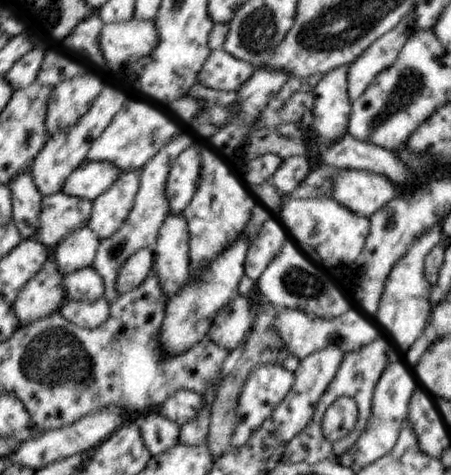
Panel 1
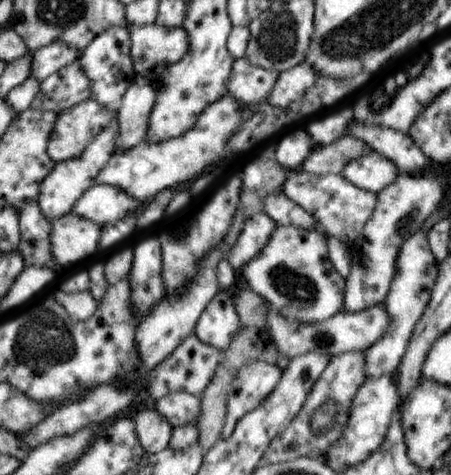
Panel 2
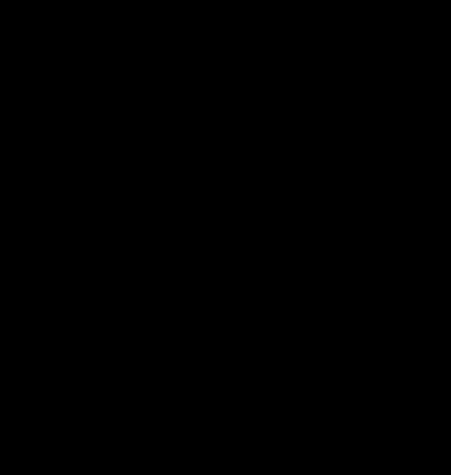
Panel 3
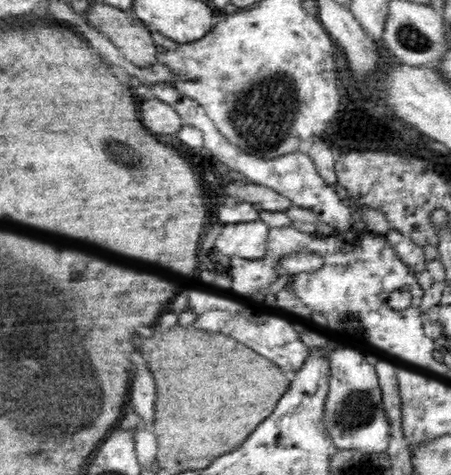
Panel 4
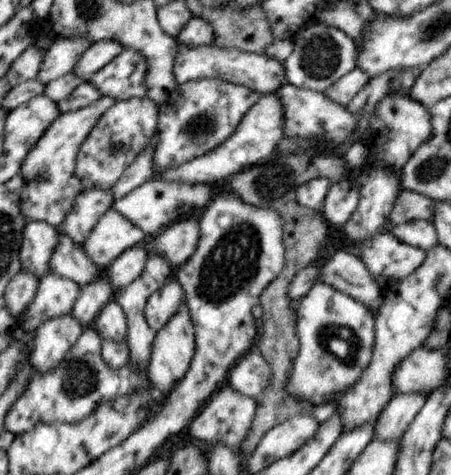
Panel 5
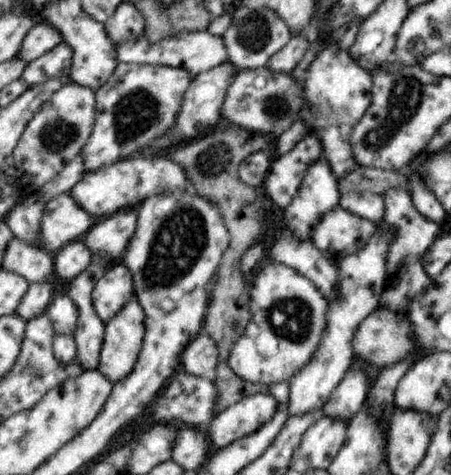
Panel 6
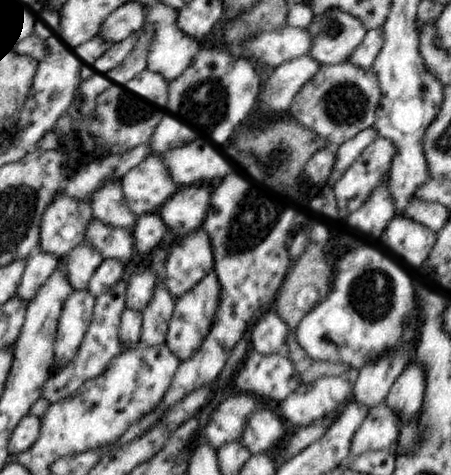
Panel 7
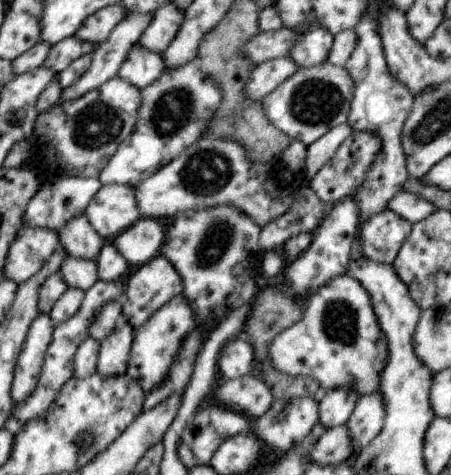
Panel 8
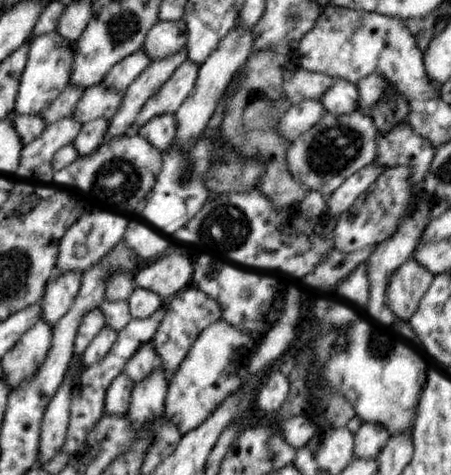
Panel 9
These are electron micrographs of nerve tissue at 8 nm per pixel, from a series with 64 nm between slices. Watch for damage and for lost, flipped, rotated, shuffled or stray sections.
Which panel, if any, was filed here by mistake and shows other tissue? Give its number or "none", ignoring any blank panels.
4

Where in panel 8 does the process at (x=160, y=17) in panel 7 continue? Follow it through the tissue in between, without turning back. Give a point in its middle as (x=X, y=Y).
(x=141, y=67)

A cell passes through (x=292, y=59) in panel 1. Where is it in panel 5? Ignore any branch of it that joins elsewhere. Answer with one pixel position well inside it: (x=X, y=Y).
(x=398, y=44)

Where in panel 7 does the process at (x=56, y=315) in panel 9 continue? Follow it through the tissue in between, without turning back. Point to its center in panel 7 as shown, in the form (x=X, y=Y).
(x=65, y=223)

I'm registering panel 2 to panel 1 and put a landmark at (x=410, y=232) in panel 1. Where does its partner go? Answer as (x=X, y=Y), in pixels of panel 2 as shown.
(x=411, y=205)

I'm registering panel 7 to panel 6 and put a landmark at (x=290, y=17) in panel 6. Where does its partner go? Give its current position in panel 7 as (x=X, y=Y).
(x=362, y=11)

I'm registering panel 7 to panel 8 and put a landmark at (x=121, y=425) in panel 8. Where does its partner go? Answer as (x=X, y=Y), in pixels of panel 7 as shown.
(x=158, y=405)

